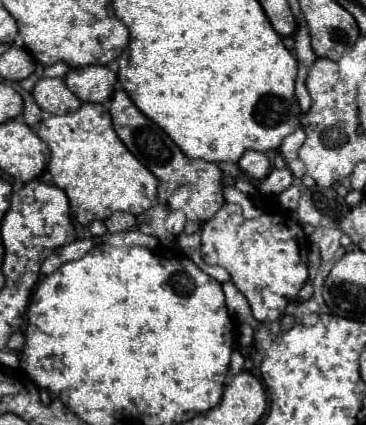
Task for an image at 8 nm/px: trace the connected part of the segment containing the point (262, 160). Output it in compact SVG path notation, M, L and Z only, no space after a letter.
M246 150L246 154L242 154L240 158L240 168L246 170L254 180L260 180L268 174L270 170L270 162L266 158L264 152L258 152L258 150Z

